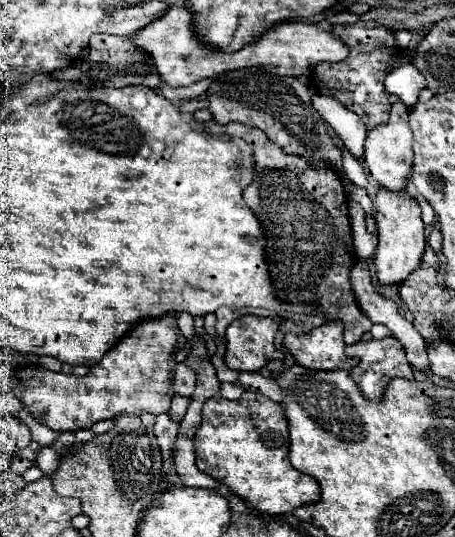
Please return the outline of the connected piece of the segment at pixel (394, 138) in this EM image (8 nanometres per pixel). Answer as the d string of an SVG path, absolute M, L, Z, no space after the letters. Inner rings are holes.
M394 103L390 109L390 119L386 125L376 127L366 137L366 155L370 175L388 191L404 191L412 175L412 131L408 125L408 107L404 103Z

